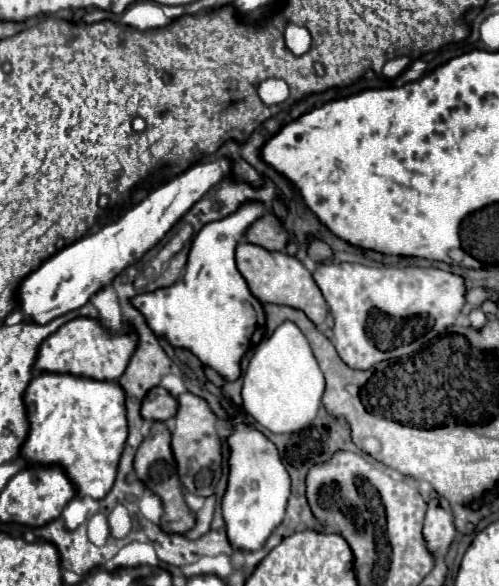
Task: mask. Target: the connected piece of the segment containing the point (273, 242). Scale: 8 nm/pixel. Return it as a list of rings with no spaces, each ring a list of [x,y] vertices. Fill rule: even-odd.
[[[268,214],[268,216],[262,216],[258,218],[248,230],[246,230],[246,240],[250,244],[256,244],[256,246],[262,246],[266,250],[284,250],[286,246],[286,232],[282,230],[280,222]]]

